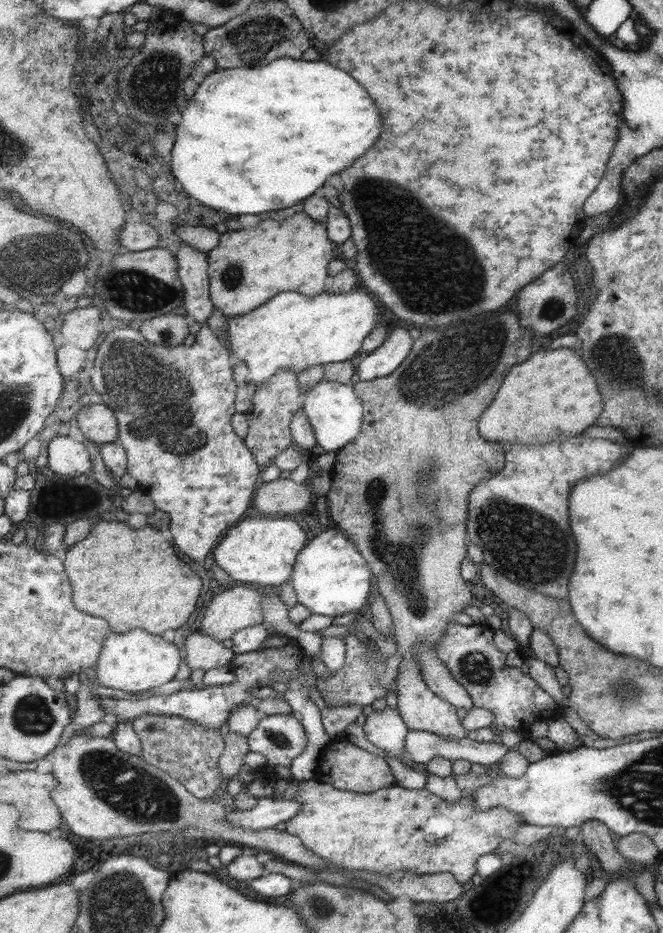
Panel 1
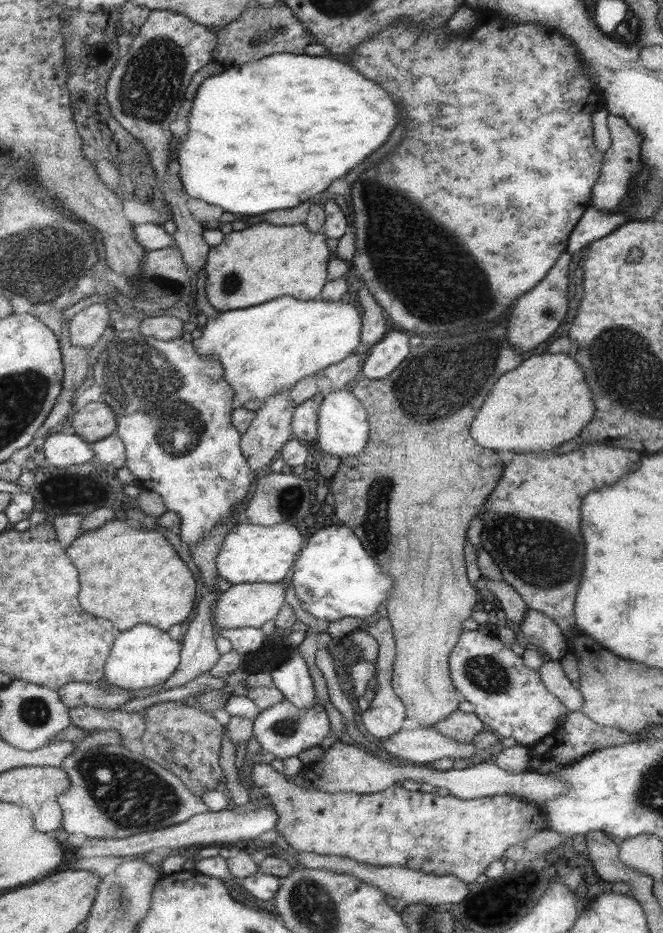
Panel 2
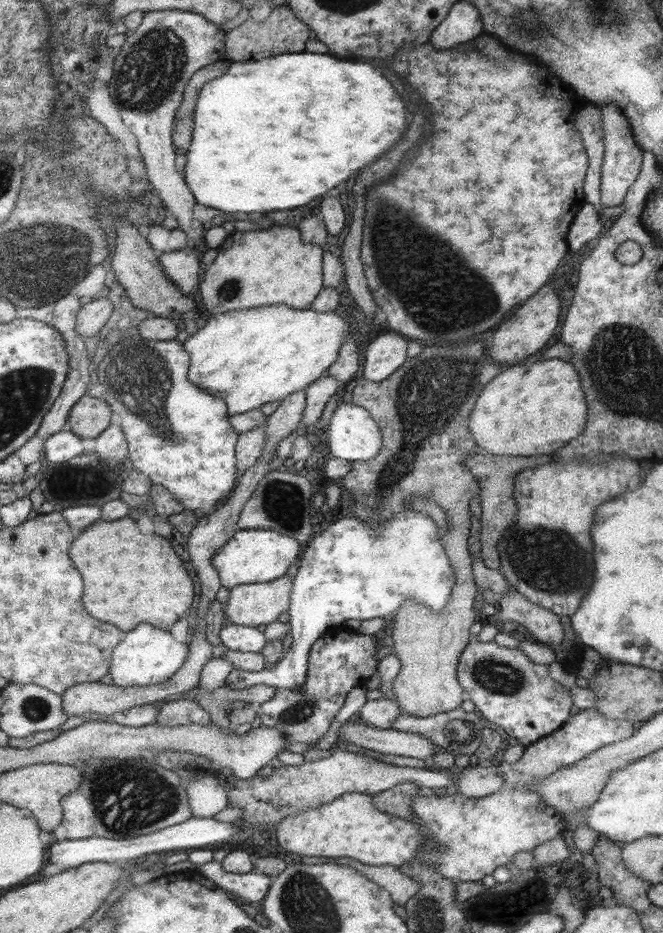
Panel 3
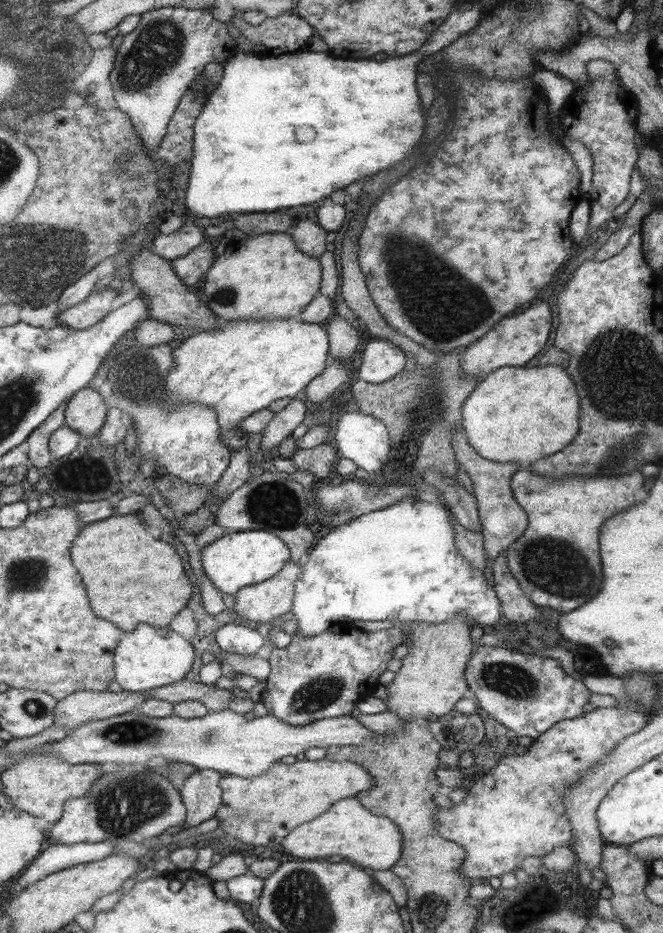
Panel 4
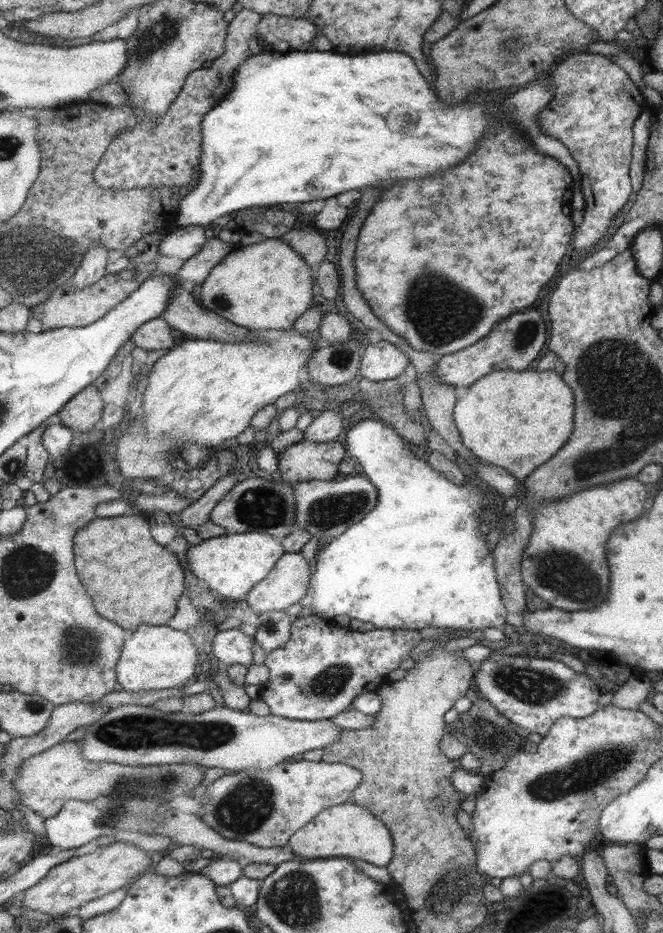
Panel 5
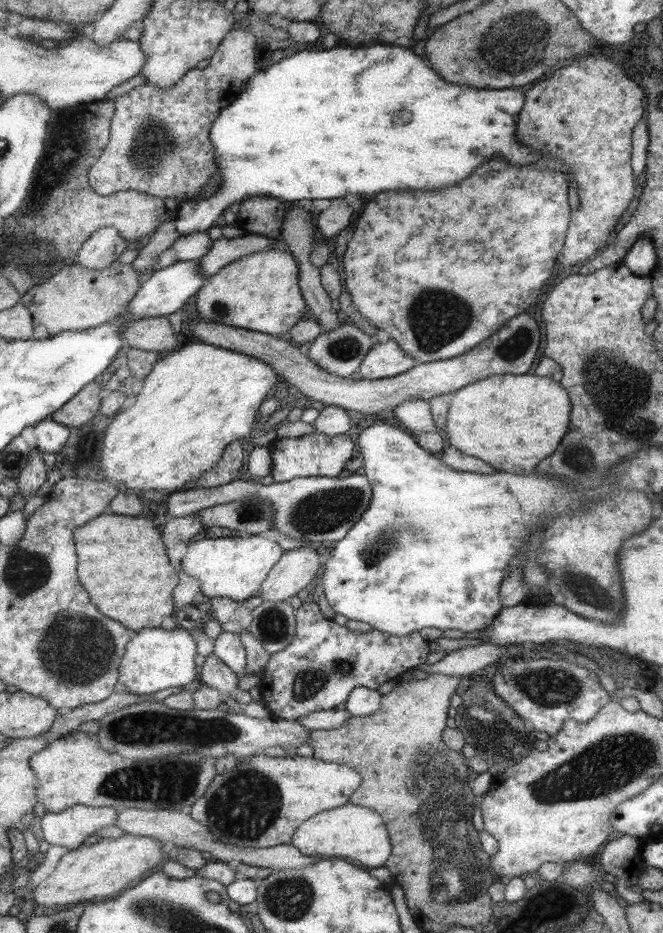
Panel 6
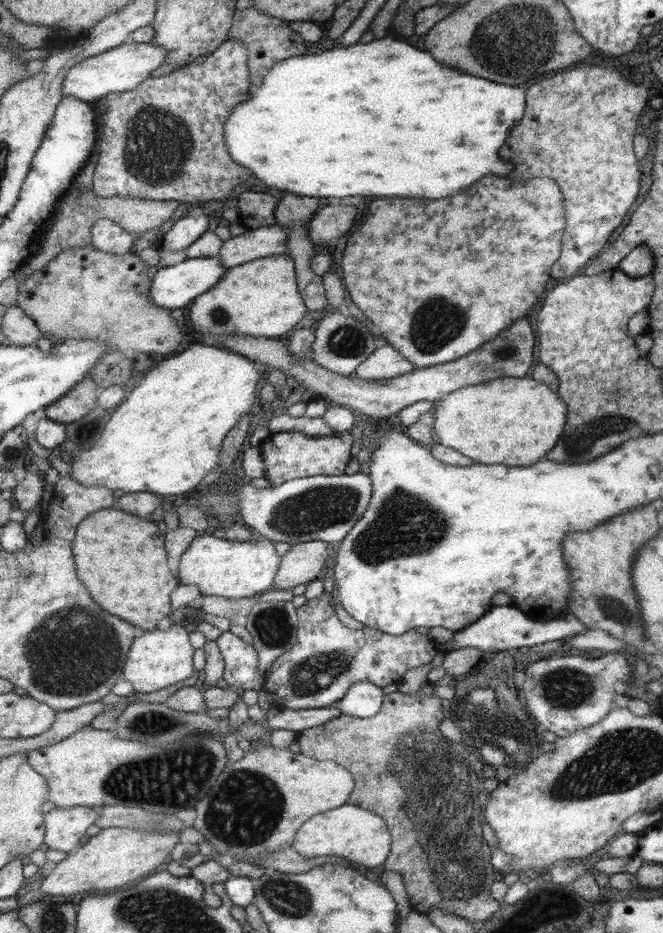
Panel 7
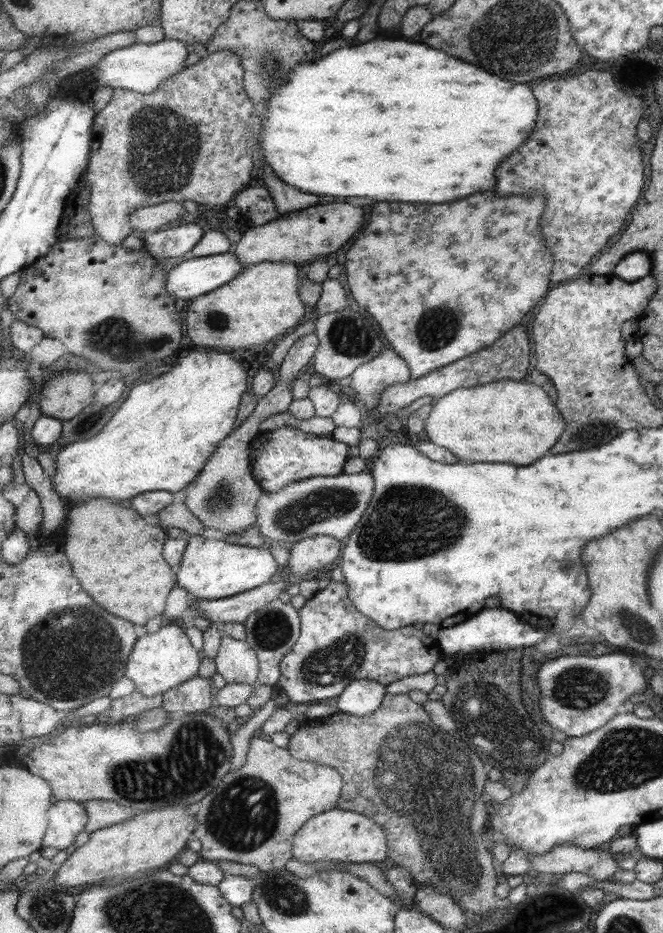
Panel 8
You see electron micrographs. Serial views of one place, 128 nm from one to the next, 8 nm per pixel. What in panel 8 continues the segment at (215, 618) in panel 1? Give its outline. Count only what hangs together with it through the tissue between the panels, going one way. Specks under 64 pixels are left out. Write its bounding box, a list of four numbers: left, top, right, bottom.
[286,535,342,582]

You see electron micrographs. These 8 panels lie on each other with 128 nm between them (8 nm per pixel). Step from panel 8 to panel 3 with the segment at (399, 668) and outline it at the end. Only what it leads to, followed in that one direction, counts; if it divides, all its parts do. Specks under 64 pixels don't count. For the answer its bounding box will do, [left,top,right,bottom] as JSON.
[256,627,385,746]

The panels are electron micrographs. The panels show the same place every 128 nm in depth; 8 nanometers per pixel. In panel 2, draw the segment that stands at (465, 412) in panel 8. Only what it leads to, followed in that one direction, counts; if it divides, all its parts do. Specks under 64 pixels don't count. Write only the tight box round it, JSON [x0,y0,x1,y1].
[471,352,595,452]

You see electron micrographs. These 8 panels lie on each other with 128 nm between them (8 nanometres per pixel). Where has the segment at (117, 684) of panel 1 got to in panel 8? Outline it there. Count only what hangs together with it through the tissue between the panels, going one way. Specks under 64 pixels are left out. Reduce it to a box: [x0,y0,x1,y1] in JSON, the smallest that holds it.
[126,624,199,698]

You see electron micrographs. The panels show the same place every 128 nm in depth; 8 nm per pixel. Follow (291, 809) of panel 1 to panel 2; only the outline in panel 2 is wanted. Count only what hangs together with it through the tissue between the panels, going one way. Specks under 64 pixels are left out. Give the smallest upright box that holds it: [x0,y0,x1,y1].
[74,806,277,858]

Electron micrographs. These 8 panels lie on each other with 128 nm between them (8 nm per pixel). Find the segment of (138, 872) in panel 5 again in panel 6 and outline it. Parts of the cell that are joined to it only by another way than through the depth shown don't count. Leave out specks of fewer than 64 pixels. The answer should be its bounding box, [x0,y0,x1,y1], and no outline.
[34,833,166,908]

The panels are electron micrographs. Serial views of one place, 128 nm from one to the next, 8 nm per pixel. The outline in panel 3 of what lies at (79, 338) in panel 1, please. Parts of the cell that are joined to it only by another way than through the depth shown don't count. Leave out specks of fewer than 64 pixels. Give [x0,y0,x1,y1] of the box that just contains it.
[76,298,113,339]

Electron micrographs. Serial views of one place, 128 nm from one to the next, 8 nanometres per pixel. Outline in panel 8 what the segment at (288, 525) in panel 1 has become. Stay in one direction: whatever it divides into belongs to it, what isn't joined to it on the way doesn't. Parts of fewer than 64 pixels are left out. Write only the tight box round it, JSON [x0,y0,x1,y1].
[177,534,280,600]

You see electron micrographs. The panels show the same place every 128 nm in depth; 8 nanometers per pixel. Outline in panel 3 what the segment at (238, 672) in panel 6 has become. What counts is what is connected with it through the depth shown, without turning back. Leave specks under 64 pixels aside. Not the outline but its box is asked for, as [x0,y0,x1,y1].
[219,623,266,654]

